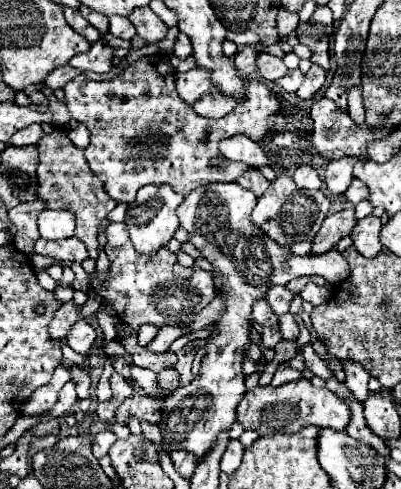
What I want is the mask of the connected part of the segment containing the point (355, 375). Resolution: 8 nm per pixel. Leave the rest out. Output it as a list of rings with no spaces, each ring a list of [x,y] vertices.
[[[345,359],[345,361],[341,361],[341,365],[343,365],[343,371],[347,375],[347,379],[345,379],[347,387],[355,393],[355,397],[359,401],[365,401],[367,393],[369,393],[367,383],[369,383],[371,375],[365,371],[365,367],[361,363],[357,363],[353,359]]]

